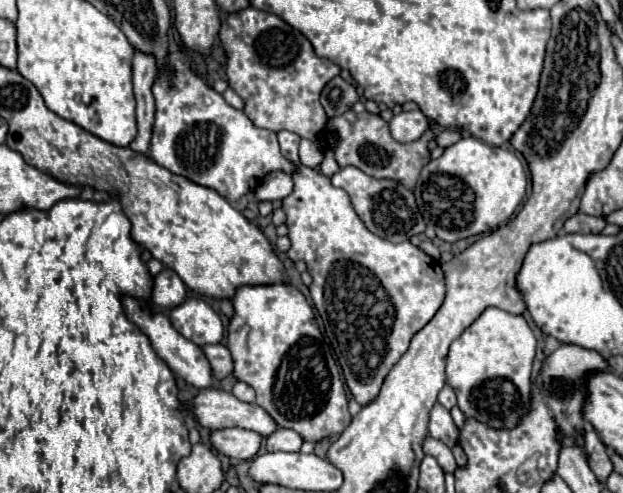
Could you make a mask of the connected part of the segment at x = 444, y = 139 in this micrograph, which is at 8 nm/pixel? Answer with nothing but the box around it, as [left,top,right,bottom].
[436,130,462,148]

